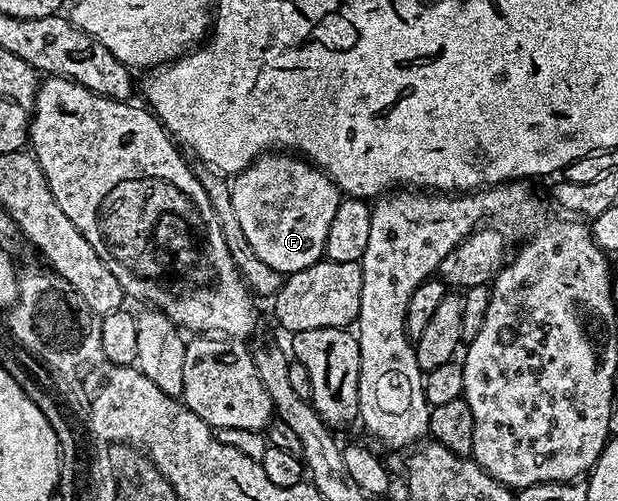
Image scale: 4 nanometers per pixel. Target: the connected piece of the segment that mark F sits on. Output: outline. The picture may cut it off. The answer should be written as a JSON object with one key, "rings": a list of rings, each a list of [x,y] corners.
{"rings":[[[266,151],[254,157],[251,164],[231,181],[231,203],[235,203],[235,215],[243,226],[243,235],[251,243],[251,251],[282,275],[298,273],[325,257],[327,231],[331,231],[331,219],[343,200],[337,184],[322,169],[308,160],[285,151]]]}

